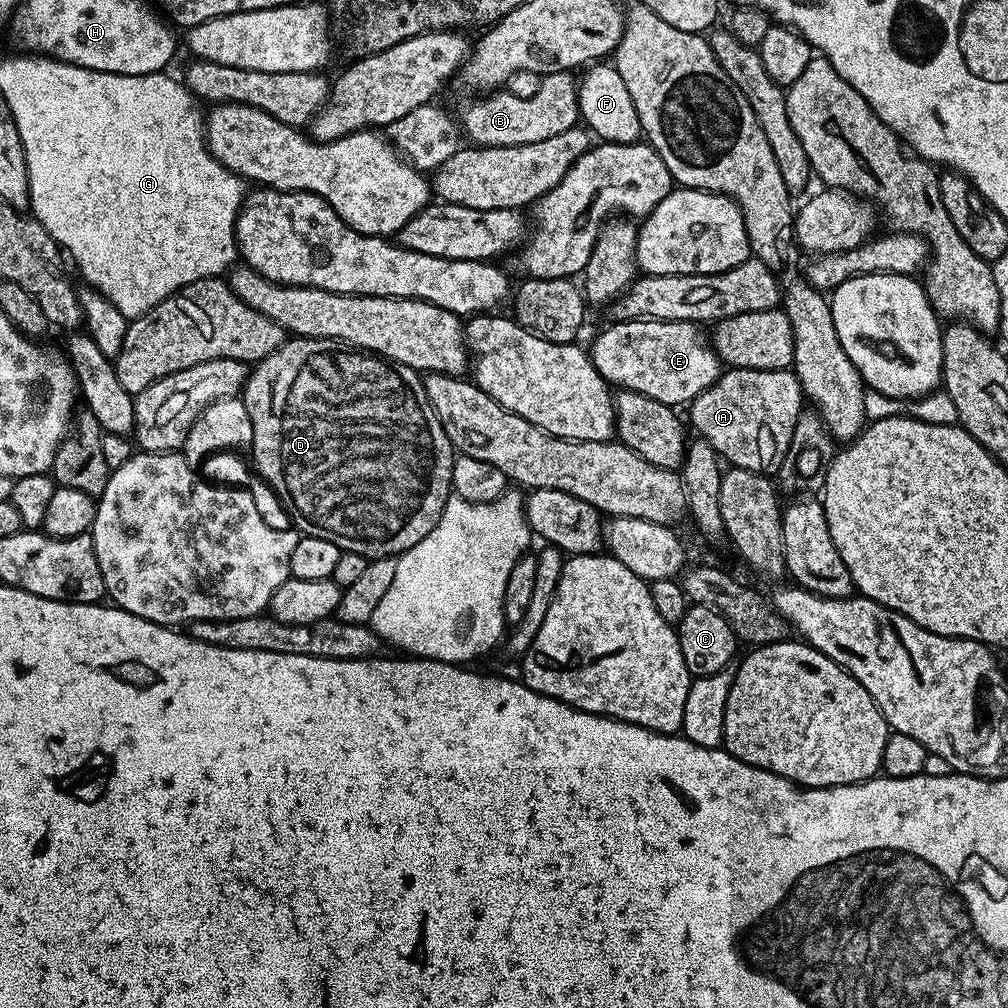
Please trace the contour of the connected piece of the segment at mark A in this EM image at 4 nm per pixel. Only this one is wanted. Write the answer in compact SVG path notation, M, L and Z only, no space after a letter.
M728 368L721 371L719 378L702 394L690 402L692 424L697 428L699 439L710 442L717 456L723 458L731 467L772 474L779 469L786 450L790 446L790 434L798 422L806 397L800 389L800 379L795 371L787 368L778 370L754 370L753 368Z

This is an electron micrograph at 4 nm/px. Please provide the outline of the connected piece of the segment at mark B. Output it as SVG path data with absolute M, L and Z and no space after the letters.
M571 71L549 72L541 79L538 94L530 98L518 98L506 90L481 95L484 96L481 100L476 100L464 108L463 135L467 139L469 136L473 145L482 148L529 144L542 142L542 138L554 138L554 134L562 134L562 130L577 127L580 120L577 87L577 77Z

